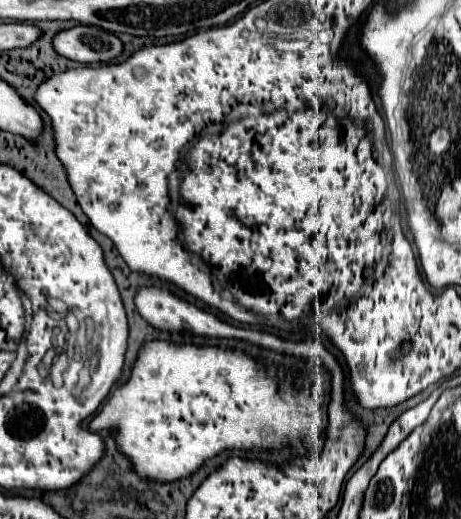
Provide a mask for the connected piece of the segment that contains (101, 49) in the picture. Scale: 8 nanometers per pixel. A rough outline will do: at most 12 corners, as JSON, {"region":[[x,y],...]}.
{"region":[[73,26],[51,40],[69,60],[95,64],[121,54],[121,40],[97,26]]}

